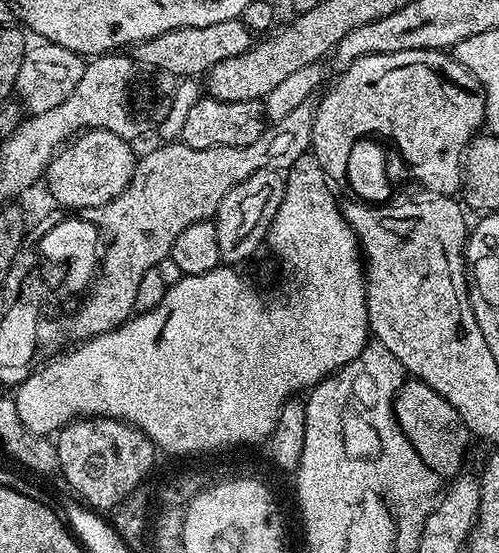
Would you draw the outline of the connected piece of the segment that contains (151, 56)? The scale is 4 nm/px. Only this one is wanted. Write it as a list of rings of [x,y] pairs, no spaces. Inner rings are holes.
[[[238,18],[226,22],[210,22],[210,26],[186,26],[175,28],[166,34],[158,34],[131,49],[131,59],[137,65],[148,68],[161,68],[164,74],[172,78],[200,78],[216,66],[242,54],[254,43],[253,33],[248,31]],[[169,72],[169,73],[168,73]]]

